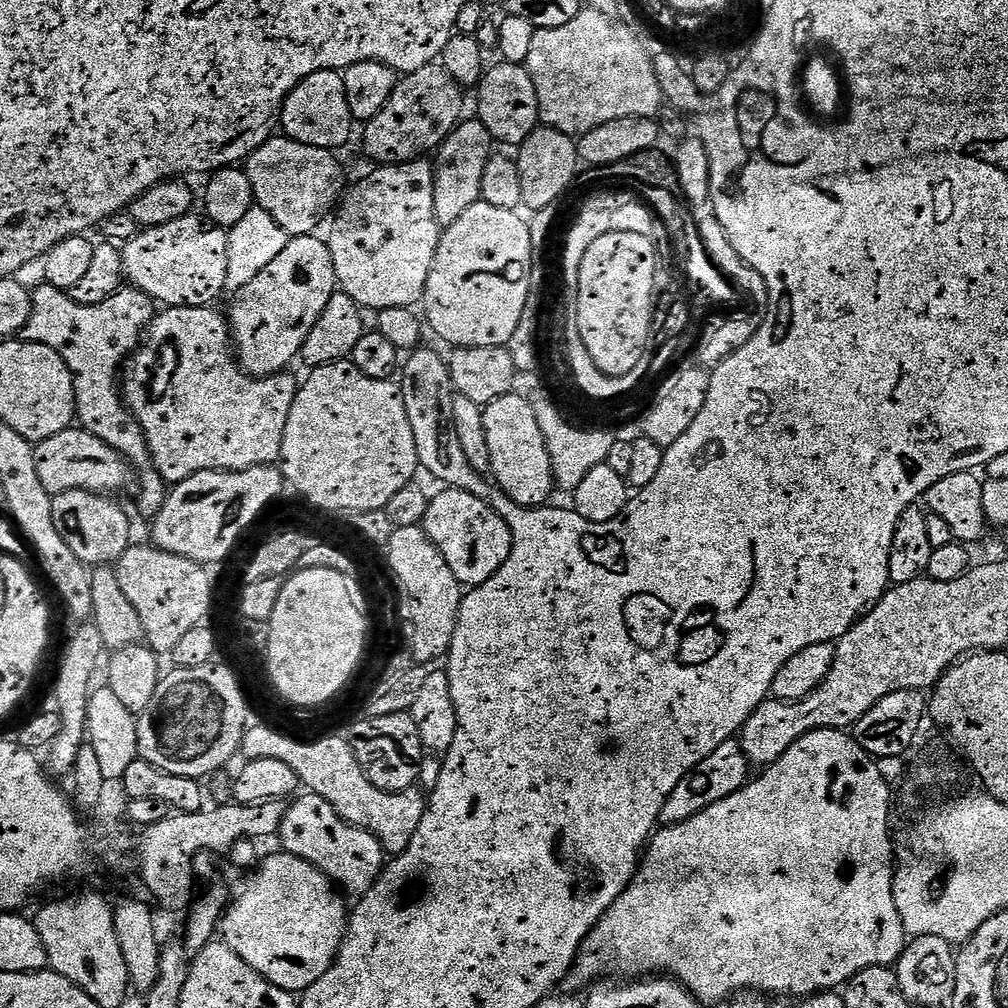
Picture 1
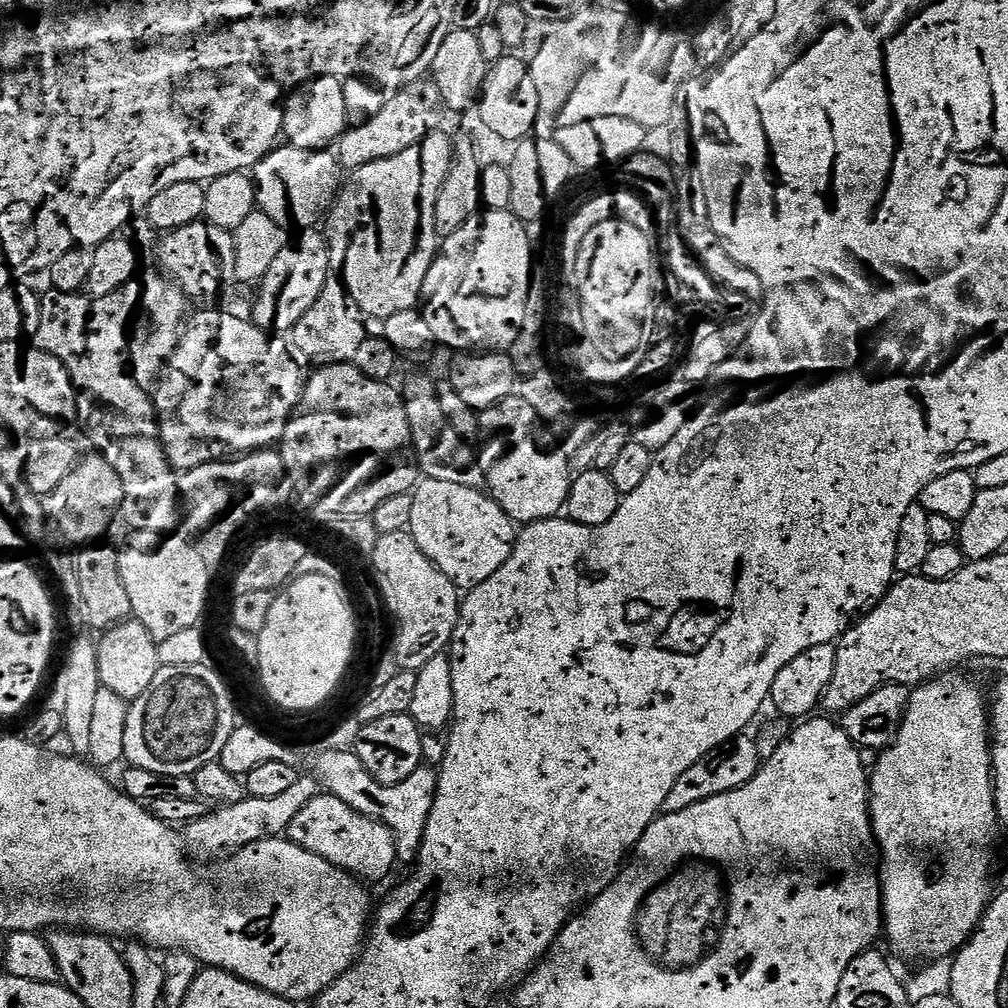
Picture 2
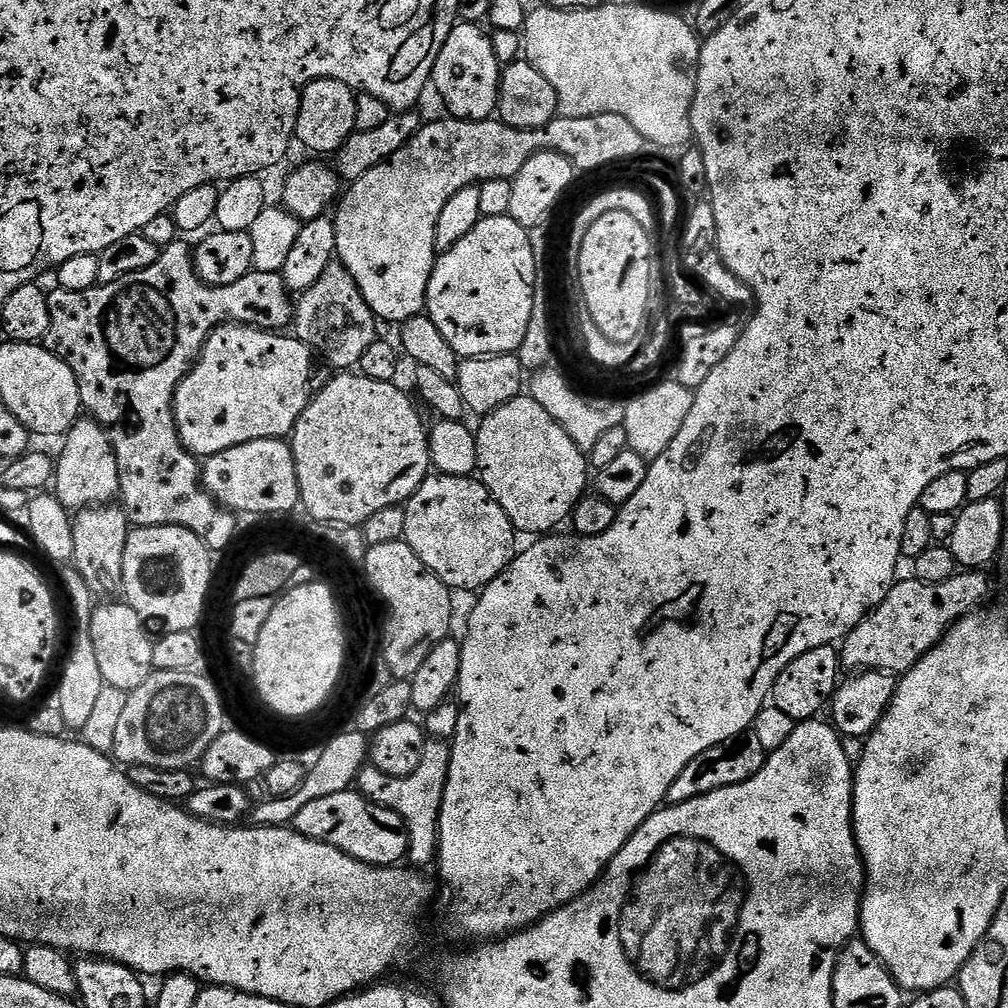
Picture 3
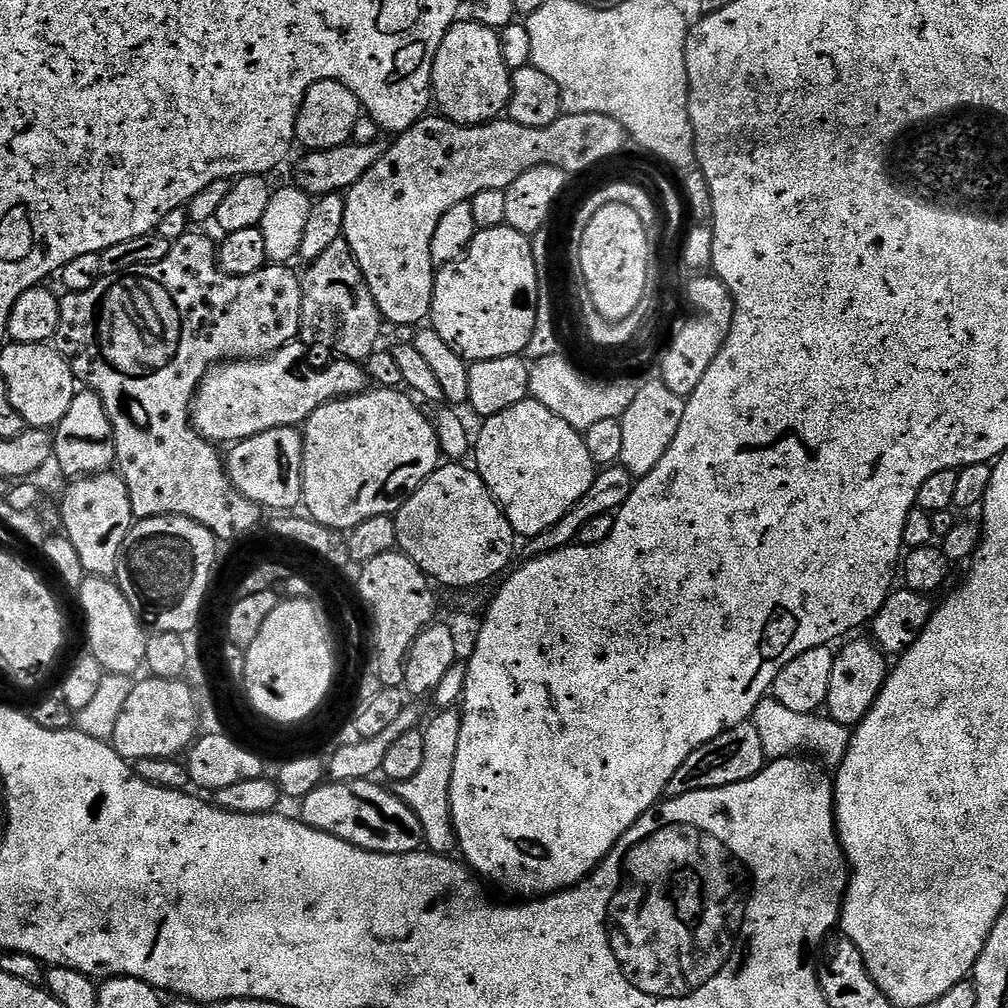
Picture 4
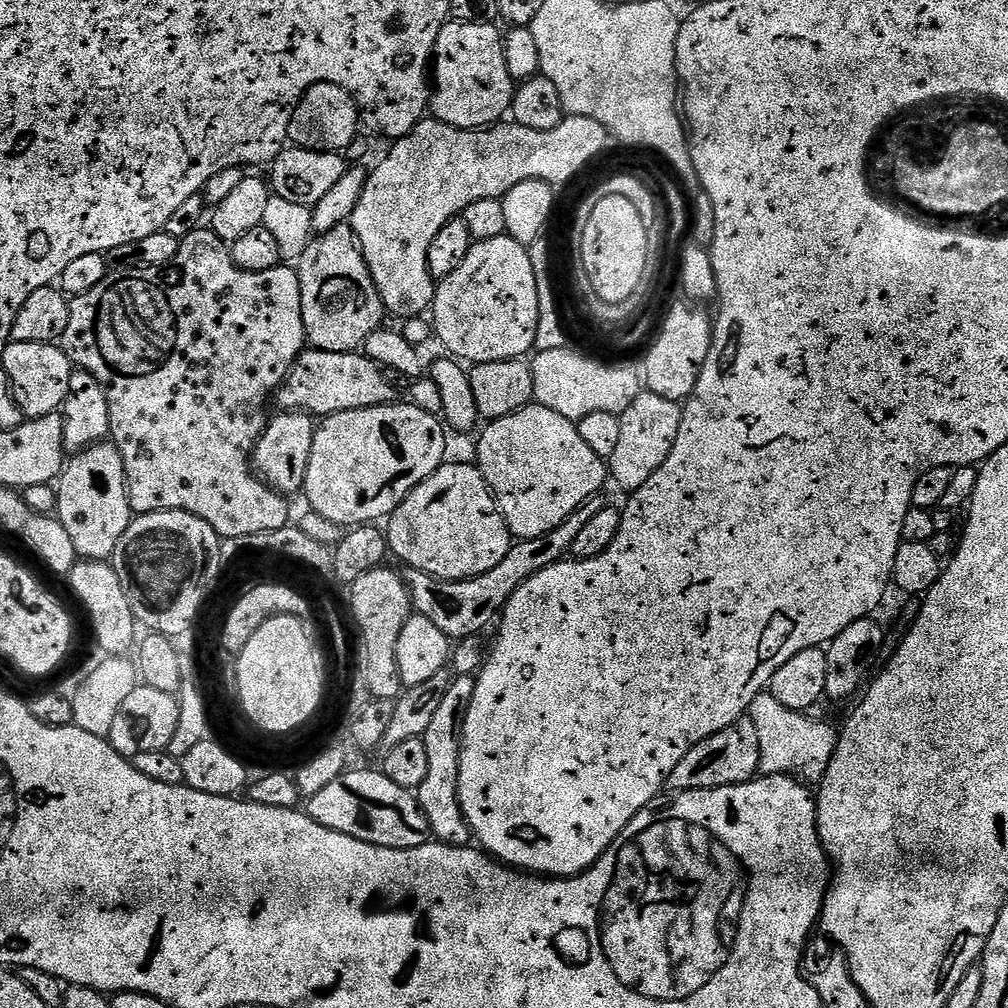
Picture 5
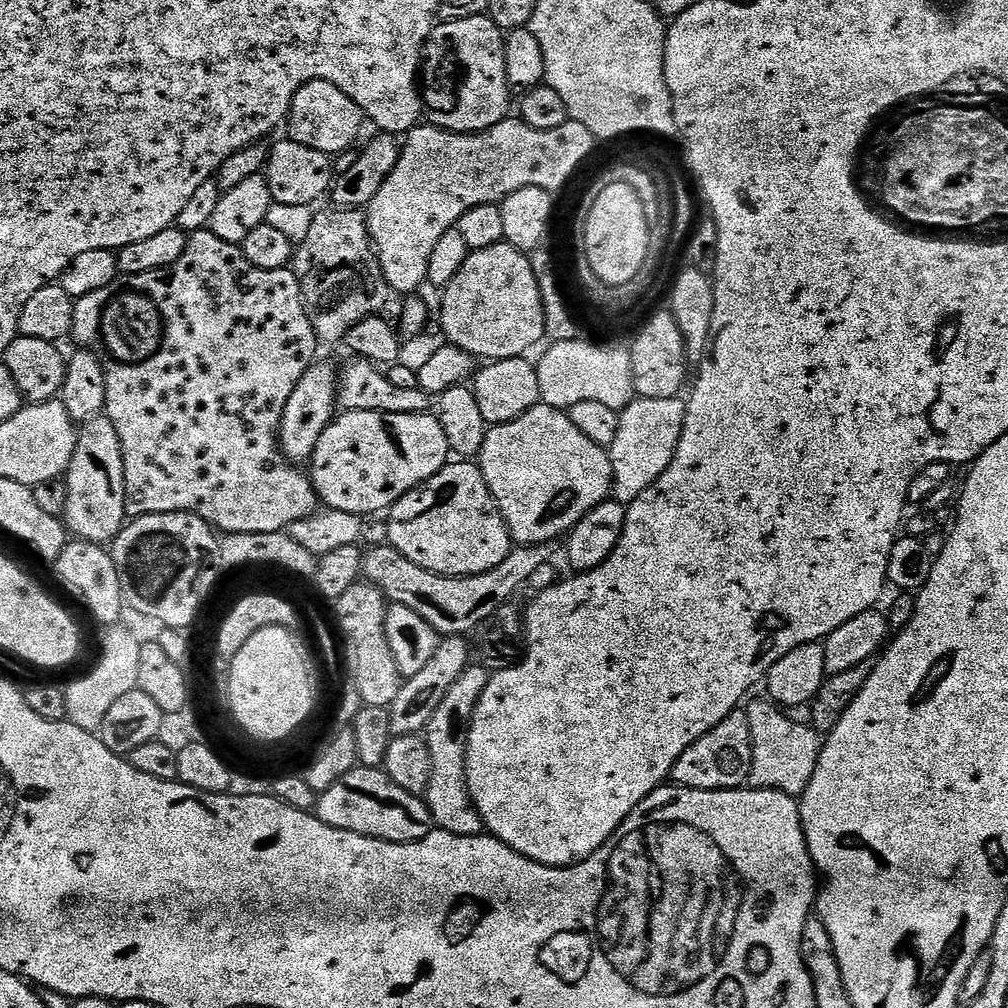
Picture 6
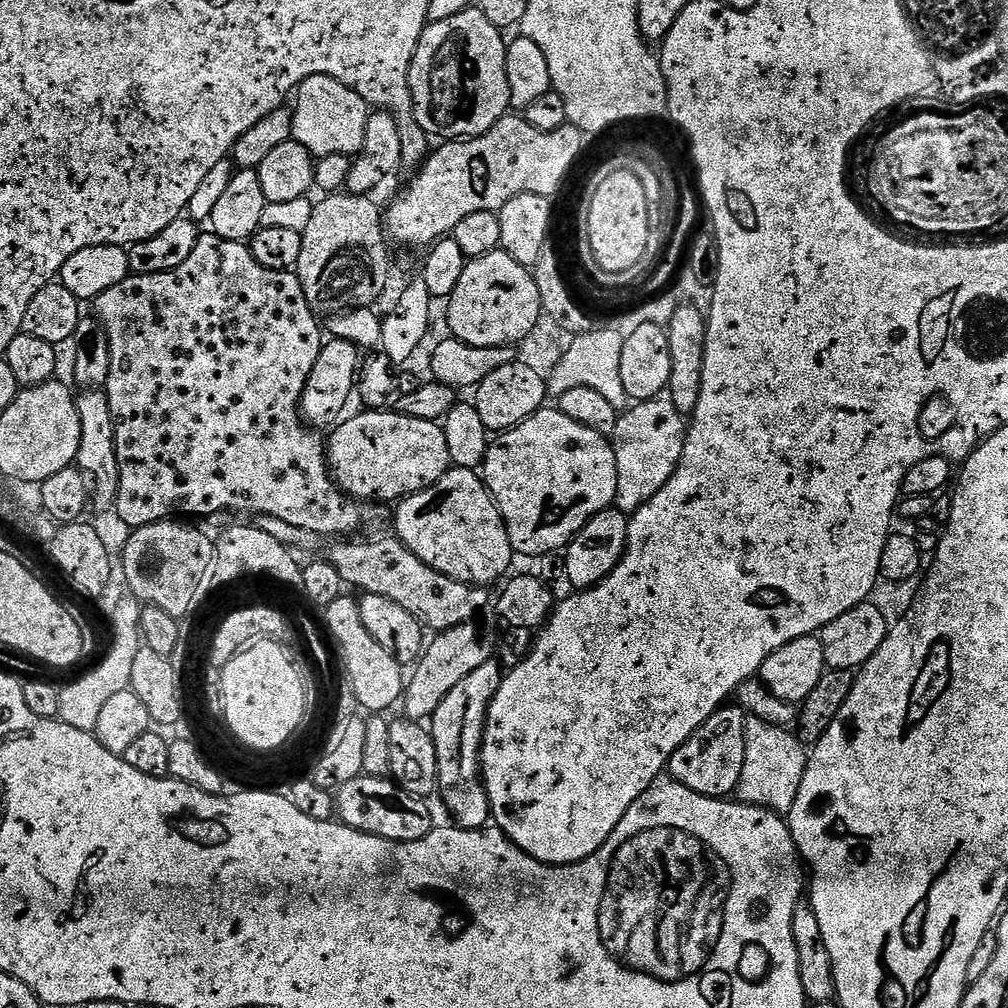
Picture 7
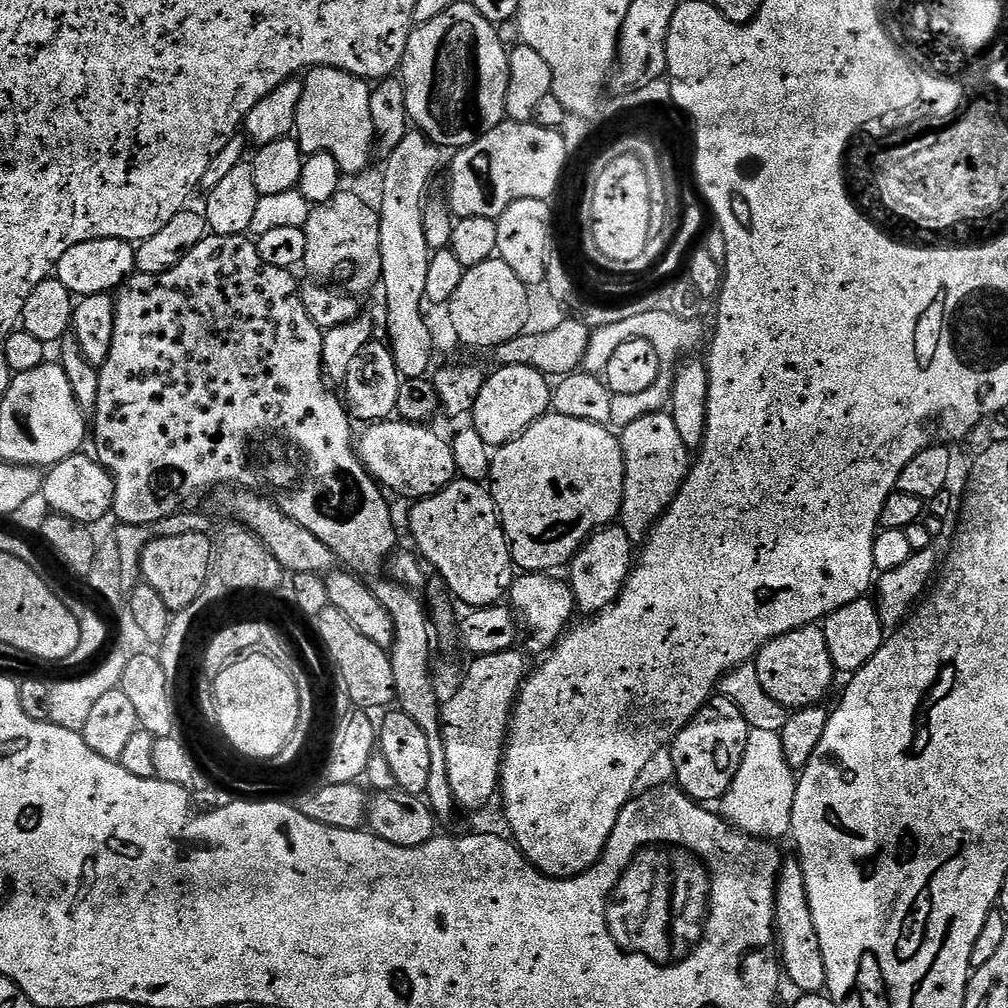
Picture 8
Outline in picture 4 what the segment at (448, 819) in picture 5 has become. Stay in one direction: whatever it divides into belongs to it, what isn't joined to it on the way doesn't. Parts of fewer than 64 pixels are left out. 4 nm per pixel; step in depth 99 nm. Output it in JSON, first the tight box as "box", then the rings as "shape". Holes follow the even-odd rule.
{"box":[395,708,462,856],"shape":[[[446,708],[435,713],[437,716],[423,725],[422,731],[426,747],[422,749],[422,766],[418,774],[409,780],[401,780],[395,785],[396,797],[422,822],[424,843],[427,851],[438,856],[452,856],[457,851],[456,831],[452,825],[450,806],[450,782],[454,778],[454,758],[458,754],[458,734],[462,734],[461,713],[456,708]]]}

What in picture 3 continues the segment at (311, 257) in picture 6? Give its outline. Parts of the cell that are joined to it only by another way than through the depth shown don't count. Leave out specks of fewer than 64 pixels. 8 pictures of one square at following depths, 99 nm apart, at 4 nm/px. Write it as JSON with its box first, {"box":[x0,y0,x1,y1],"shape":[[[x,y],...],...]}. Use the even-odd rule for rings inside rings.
{"box":[294,262,377,370],"shape":[[[333,262],[326,266],[326,270],[322,270],[322,278],[318,278],[318,282],[314,282],[314,286],[307,288],[299,297],[294,308],[294,335],[297,340],[311,348],[313,353],[320,355],[321,352],[336,370],[352,370],[359,365],[362,354],[366,354],[367,348],[377,340],[376,318],[366,298],[362,298],[362,290],[358,290],[358,282],[354,282],[350,270],[346,270],[342,263]]]}

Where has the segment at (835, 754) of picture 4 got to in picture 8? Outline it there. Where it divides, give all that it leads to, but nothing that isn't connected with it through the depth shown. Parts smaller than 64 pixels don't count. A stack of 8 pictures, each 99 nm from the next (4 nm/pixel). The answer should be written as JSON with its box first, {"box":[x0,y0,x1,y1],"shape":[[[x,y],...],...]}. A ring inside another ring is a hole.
{"box":[720,729,797,840],"shape":[[[749,729],[746,750],[734,782],[720,799],[721,816],[753,838],[779,840],[791,833],[797,777],[784,757],[779,732]]]}

